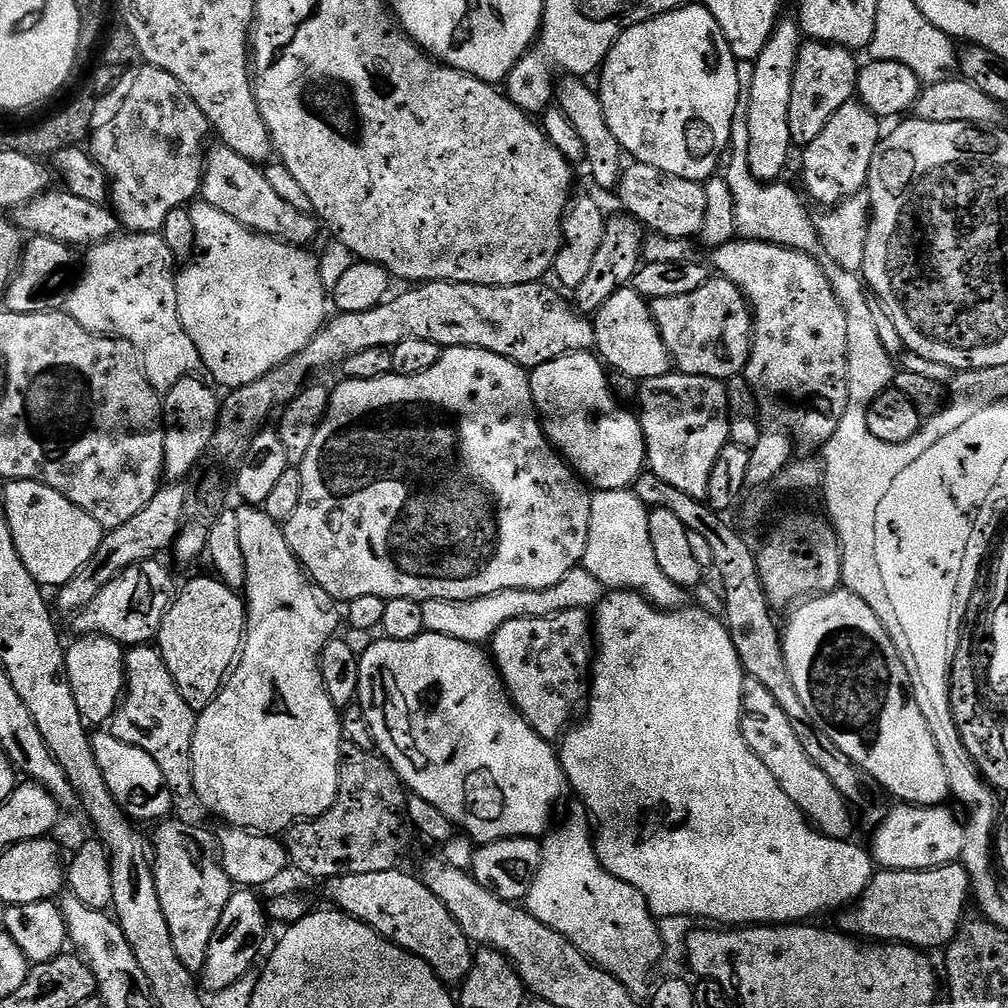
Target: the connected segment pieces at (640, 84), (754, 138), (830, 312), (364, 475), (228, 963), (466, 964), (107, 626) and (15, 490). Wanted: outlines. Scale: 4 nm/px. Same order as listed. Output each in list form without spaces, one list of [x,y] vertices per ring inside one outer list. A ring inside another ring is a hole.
[[[689,2],[685,8],[655,16],[653,20],[647,20],[630,30],[626,30],[616,39],[615,46],[608,51],[608,57],[604,59],[602,71],[599,73],[599,76],[601,76],[600,84],[598,83],[598,95],[602,102],[602,110],[606,114],[606,126],[610,126],[614,138],[618,138],[618,142],[624,147],[625,153],[635,163],[654,166],[658,170],[662,170],[666,174],[674,174],[678,178],[707,182],[717,175],[719,168],[716,167],[719,166],[720,159],[722,159],[722,164],[726,153],[729,151],[731,122],[734,120],[734,110],[737,109],[742,75],[741,69],[738,70],[736,67],[738,67],[736,55],[732,53],[726,42],[726,34],[722,34],[722,26],[718,26],[718,22],[714,22],[714,14],[710,14],[710,10],[704,7],[703,3]]]
[[[781,22],[750,68],[753,86],[749,112],[749,166],[754,178],[760,181],[779,181],[788,164],[788,155],[794,151],[790,134],[790,90],[801,43],[799,27],[795,23]]]
[[[739,238],[732,240],[728,244],[723,244],[721,248],[711,249],[712,256],[711,267],[717,268],[719,275],[723,279],[734,282],[738,290],[748,299],[749,308],[753,309],[752,313],[752,352],[748,356],[748,364],[744,367],[742,373],[749,386],[754,390],[756,395],[756,407],[758,416],[761,421],[769,420],[771,427],[776,430],[783,430],[792,437],[797,445],[804,448],[823,449],[824,445],[838,430],[838,422],[842,422],[842,414],[846,411],[847,404],[847,342],[846,342],[846,322],[847,316],[843,312],[842,302],[837,296],[837,291],[832,288],[830,281],[827,280],[826,274],[820,266],[819,259],[813,258],[805,252],[796,252],[794,249],[783,248],[780,245],[772,245],[764,240],[741,240]]]
[[[445,348],[438,362],[434,362],[426,374],[389,374],[373,380],[344,378],[341,381],[336,389],[331,389],[328,412],[320,423],[318,434],[314,434],[314,442],[310,442],[306,458],[298,466],[302,474],[302,498],[298,501],[298,510],[294,518],[283,525],[290,550],[304,565],[304,571],[319,591],[336,602],[371,596],[384,601],[394,598],[410,598],[421,602],[473,600],[511,588],[538,591],[553,588],[562,582],[562,578],[566,578],[566,574],[570,574],[570,570],[581,567],[590,530],[592,492],[545,435],[544,425],[532,398],[529,373],[521,365],[490,350]]]
[[[240,886],[226,902],[226,908],[218,919],[206,954],[202,973],[202,988],[205,993],[229,991],[237,987],[240,981],[253,971],[252,967],[260,956],[260,947],[263,946],[270,927],[265,901],[263,899],[260,901],[256,895],[253,889]]]
[[[391,868],[378,874],[336,876],[323,885],[324,892],[335,907],[370,926],[378,935],[424,960],[445,985],[459,986],[470,974],[474,945],[468,935],[454,922],[450,910],[430,894],[419,875],[411,876]],[[453,984],[453,985],[452,985]]]
[[[159,559],[144,560],[130,566],[114,582],[110,582],[82,611],[75,613],[76,628],[81,637],[105,636],[122,646],[144,646],[155,641],[160,634],[162,618],[174,599],[172,576],[160,565]]]
[[[9,480],[3,486],[2,507],[8,515],[14,546],[26,570],[30,570],[32,577],[45,589],[59,590],[94,558],[104,540],[105,529],[94,522],[86,510],[74,506],[70,498],[58,494],[58,490],[50,486],[29,480]]]

